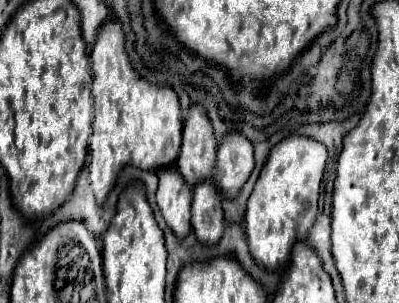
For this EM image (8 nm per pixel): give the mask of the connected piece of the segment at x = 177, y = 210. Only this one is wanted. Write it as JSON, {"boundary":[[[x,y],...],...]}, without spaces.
{"boundary":[[[176,167],[160,169],[158,179],[160,183],[156,191],[156,203],[162,211],[162,217],[178,237],[186,237],[192,229],[190,225],[190,205],[192,205],[190,185],[184,181],[184,177],[178,173]]]}

